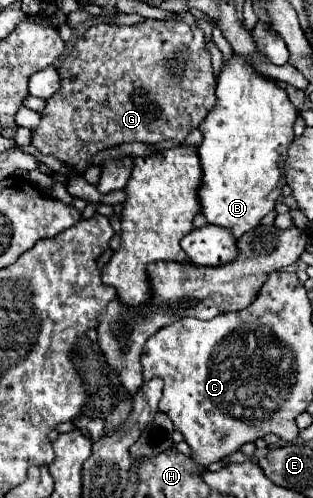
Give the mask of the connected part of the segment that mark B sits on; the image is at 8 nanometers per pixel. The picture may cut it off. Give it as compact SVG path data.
M233 55L229 63L223 65L223 71L217 79L217 103L211 113L205 117L199 127L203 133L203 141L197 147L201 161L201 185L197 191L197 199L201 205L201 213L205 215L209 225L225 227L233 237L241 237L243 233L255 229L261 219L275 209L277 197L281 195L281 177L283 177L283 161L287 147L293 137L293 123L297 119L297 109L291 105L287 93L277 87L273 81L263 79L251 63L247 63L241 55Z

